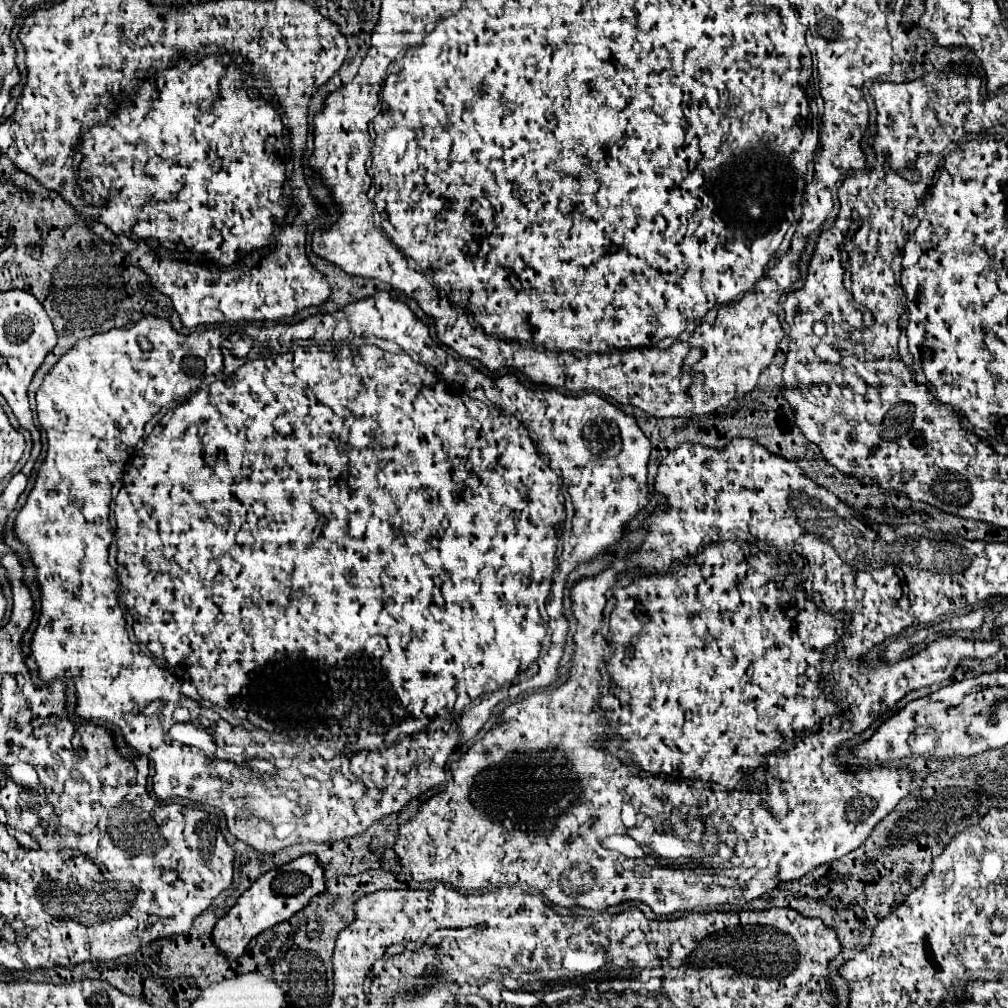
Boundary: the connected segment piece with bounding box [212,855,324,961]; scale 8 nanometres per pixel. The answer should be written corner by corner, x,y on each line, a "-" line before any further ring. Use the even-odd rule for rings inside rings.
302,855
292,863
272,869
264,873
258,881
254,881
252,887
240,895
240,899
228,911
228,915
218,919
212,931
212,943
228,961
238,959
246,951
252,937
290,919
294,913
302,911
314,895
322,891
324,891
324,871
314,855

